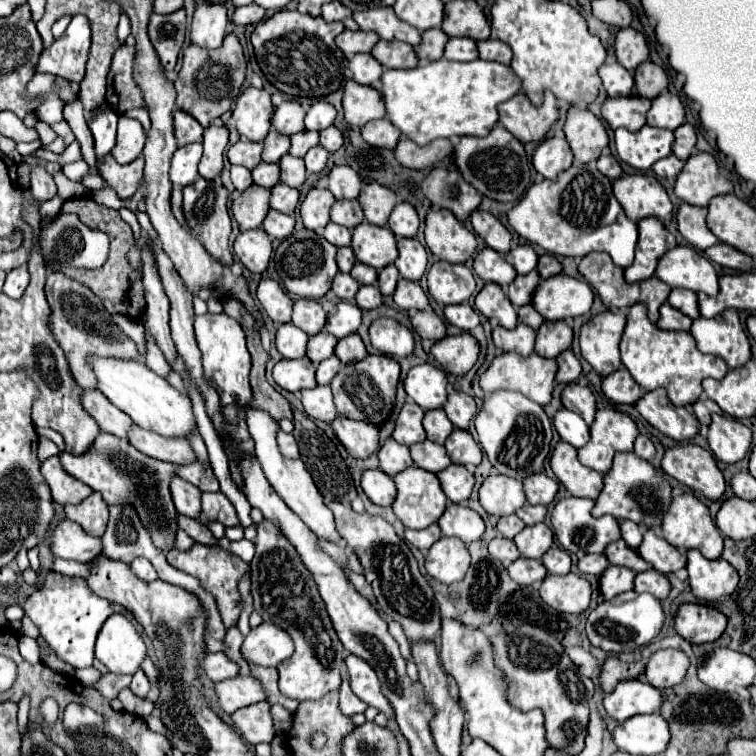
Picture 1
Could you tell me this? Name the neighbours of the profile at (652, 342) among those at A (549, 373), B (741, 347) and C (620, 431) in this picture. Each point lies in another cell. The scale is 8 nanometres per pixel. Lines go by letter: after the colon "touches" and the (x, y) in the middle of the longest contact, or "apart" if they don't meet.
A: apart
B: touches (707, 353)
C: apart

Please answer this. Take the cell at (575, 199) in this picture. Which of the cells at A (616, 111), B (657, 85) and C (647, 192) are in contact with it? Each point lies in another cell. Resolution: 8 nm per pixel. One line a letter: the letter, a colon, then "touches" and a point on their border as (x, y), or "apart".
A: apart
B: apart
C: touches (621, 205)

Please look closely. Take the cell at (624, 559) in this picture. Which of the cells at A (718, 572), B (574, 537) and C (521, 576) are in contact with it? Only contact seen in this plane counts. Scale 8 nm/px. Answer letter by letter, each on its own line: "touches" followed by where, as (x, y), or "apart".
A: apart
B: touches (610, 543)
C: apart

